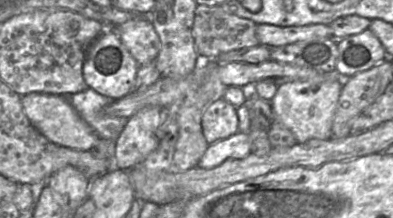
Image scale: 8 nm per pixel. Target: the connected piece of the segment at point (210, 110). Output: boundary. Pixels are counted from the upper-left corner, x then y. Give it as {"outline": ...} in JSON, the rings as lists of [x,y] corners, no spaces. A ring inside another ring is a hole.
{"outline":[[[220,98],[211,102],[202,116],[202,132],[209,145],[239,132],[236,108]]]}

